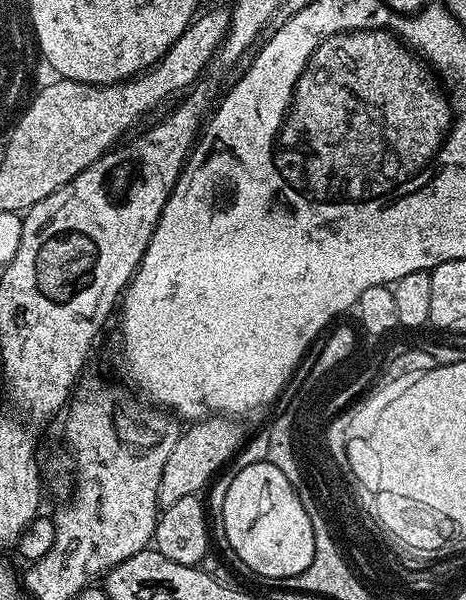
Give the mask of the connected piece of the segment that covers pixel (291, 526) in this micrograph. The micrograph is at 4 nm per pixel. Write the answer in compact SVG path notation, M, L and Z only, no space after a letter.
M267 460L245 467L233 479L224 501L224 529L227 537L226 548L232 549L236 559L245 568L252 569L255 577L295 576L305 571L313 560L313 525L305 513L297 491L290 485L289 479Z

